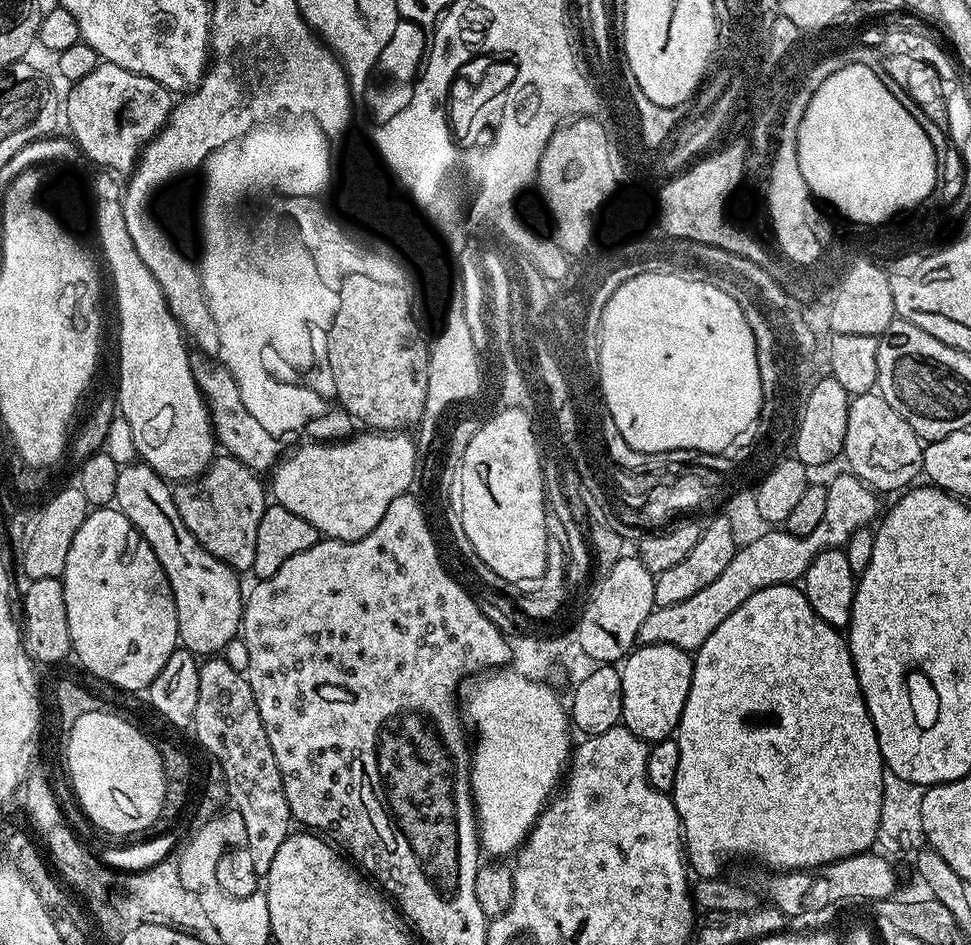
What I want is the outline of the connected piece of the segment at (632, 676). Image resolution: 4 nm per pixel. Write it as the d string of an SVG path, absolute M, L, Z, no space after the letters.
M640 644L622 661L622 724L645 742L669 739L675 733L690 694L693 657L678 646Z

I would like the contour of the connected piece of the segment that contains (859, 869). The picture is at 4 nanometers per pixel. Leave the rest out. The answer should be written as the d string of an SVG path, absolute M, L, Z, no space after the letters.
M875 851L859 852L857 856L842 858L833 864L825 864L819 869L820 881L812 888L813 873L808 870L792 870L787 874L780 874L776 880L776 889L772 896L777 905L788 910L796 910L801 907L803 900L808 900L814 895L820 902L845 902L844 900L886 900L893 895L896 888L896 872L892 864L884 856L875 856Z

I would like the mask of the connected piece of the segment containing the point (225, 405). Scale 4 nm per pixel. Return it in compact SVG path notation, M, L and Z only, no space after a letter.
M197 350L189 351L188 361L194 374L194 382L200 387L204 402L208 405L208 415L212 418L212 430L216 433L217 445L227 455L250 466L250 470L258 474L271 473L282 459L281 441L268 434L266 426L261 426L258 418L254 418L250 410L246 410L242 402L242 390L238 390L238 383L235 382L228 366L221 364L219 359Z

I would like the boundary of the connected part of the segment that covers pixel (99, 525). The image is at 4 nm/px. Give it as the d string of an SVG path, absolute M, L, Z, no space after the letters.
M96 506L89 511L66 558L64 597L66 618L70 622L72 652L84 668L89 668L100 680L125 688L128 692L147 689L148 684L166 666L166 658L178 647L178 614L170 582L154 554L150 542L115 506Z

